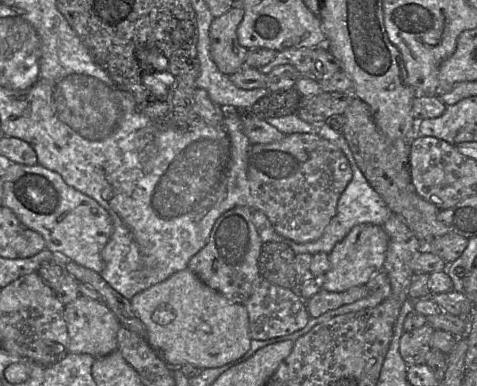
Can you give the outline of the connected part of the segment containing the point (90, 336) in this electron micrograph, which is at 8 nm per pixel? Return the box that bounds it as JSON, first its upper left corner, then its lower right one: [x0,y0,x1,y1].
[64,295,122,358]

